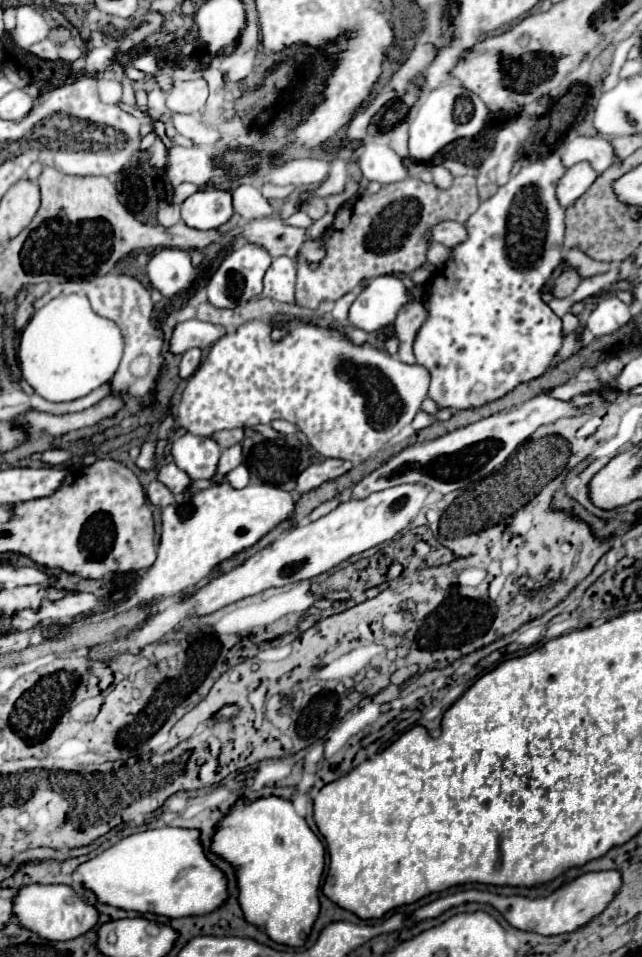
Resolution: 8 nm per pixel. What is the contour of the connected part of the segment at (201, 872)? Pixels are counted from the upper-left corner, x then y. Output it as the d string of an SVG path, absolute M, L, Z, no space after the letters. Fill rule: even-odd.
M158 828L146 830L132 836L122 838L102 854L94 856L88 862L82 862L76 868L76 874L84 888L92 890L96 900L120 910L138 912L138 914L160 914L166 918L182 918L182 916L200 916L216 910L226 900L226 878L224 874L214 868L200 842L198 830L184 830L184 828Z

